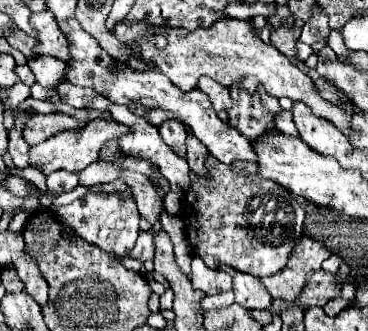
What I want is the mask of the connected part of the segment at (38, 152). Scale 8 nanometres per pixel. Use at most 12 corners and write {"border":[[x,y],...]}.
{"border":[[104,118],[30,148],[44,174],[80,172],[130,128]]}

